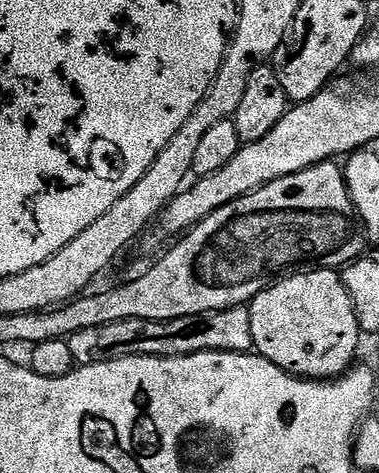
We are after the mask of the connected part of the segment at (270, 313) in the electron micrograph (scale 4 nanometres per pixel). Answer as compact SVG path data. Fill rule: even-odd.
M301 269L281 278L285 277L278 283L270 282L267 290L260 291L248 304L256 354L279 365L288 375L332 381L349 370L363 340L351 297L333 269Z

